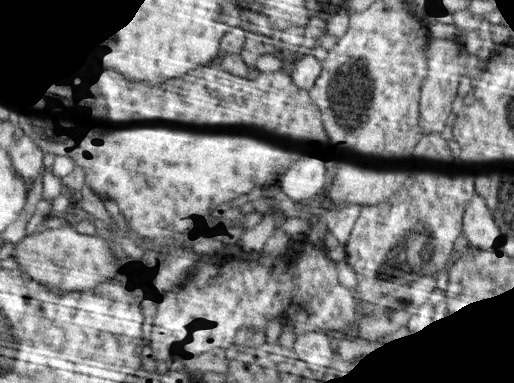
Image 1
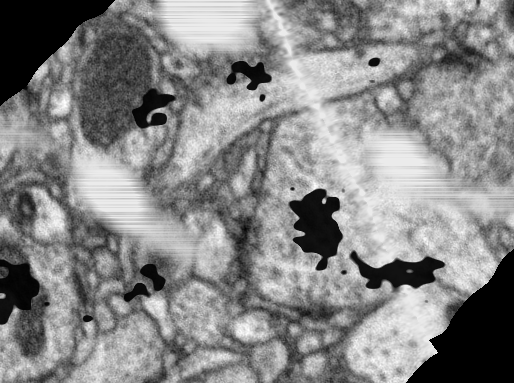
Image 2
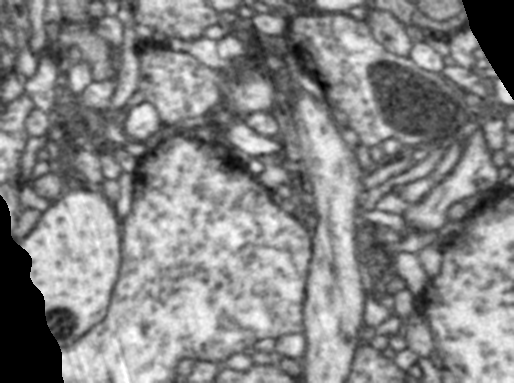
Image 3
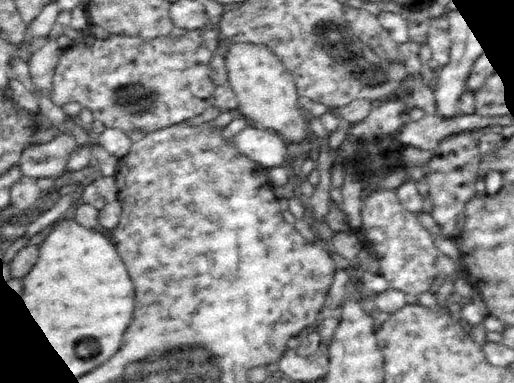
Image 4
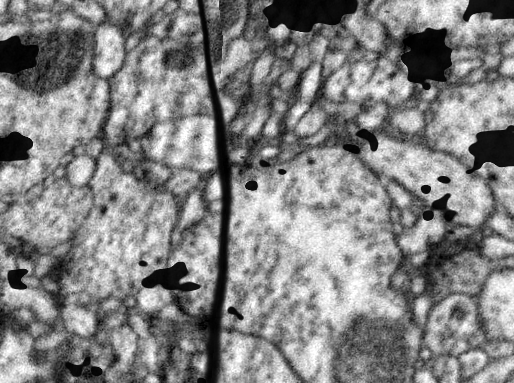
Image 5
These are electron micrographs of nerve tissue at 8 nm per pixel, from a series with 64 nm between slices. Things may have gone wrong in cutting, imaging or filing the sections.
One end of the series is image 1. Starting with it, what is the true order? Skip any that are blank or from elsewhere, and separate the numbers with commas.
1, 4, 5, 3, 2

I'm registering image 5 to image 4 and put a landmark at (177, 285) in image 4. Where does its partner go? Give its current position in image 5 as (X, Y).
(278, 295)

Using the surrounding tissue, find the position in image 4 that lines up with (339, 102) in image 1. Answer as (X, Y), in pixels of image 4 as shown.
(140, 108)

